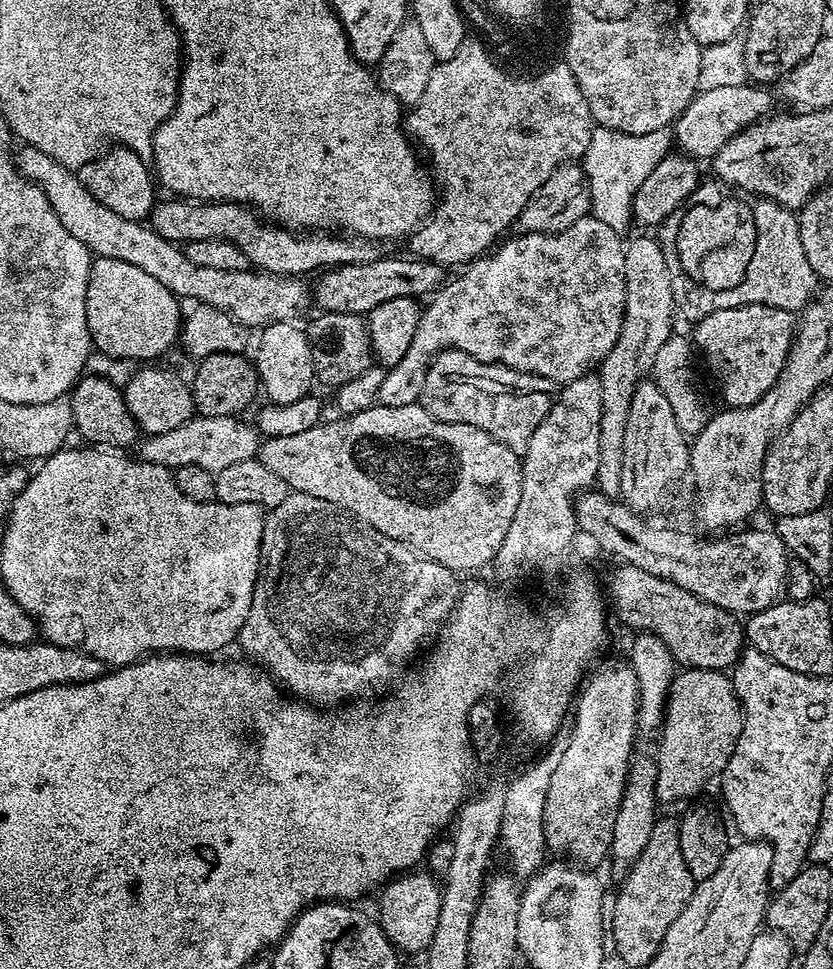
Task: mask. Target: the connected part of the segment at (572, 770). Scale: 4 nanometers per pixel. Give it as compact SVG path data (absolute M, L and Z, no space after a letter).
M622 662L622 664L608 664L605 668L599 668L597 667L587 677L586 683L579 689L578 699L574 704L576 721L572 724L572 733L569 734L564 749L559 749L557 765L546 789L544 808L545 845L549 849L553 848L554 851L561 852L564 856L569 856L564 858L588 870L595 869L595 864L602 863L604 856L606 860L609 855L616 810L630 773L628 762L632 758L632 738L638 732L636 701L639 688L631 665Z

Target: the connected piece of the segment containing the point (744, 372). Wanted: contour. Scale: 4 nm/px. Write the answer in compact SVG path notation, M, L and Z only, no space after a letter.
M734 306L730 310L714 310L714 314L695 321L694 328L695 351L704 355L725 405L749 408L776 385L778 374L784 369L794 339L794 316L774 306Z

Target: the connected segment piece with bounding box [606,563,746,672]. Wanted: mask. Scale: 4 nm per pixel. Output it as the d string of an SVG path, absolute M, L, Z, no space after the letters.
M617 563L612 572L612 577L606 584L606 596L610 601L610 608L616 611L616 616L637 633L649 632L656 635L665 643L666 650L681 669L701 668L702 670L714 670L724 672L731 669L736 659L746 647L744 624L739 620L737 613L722 610L722 606L714 606L678 586L673 580L663 580L654 574L646 574L646 570L638 570L638 566Z

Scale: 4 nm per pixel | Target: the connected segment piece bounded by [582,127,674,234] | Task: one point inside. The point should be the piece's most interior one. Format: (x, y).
(615, 163)

